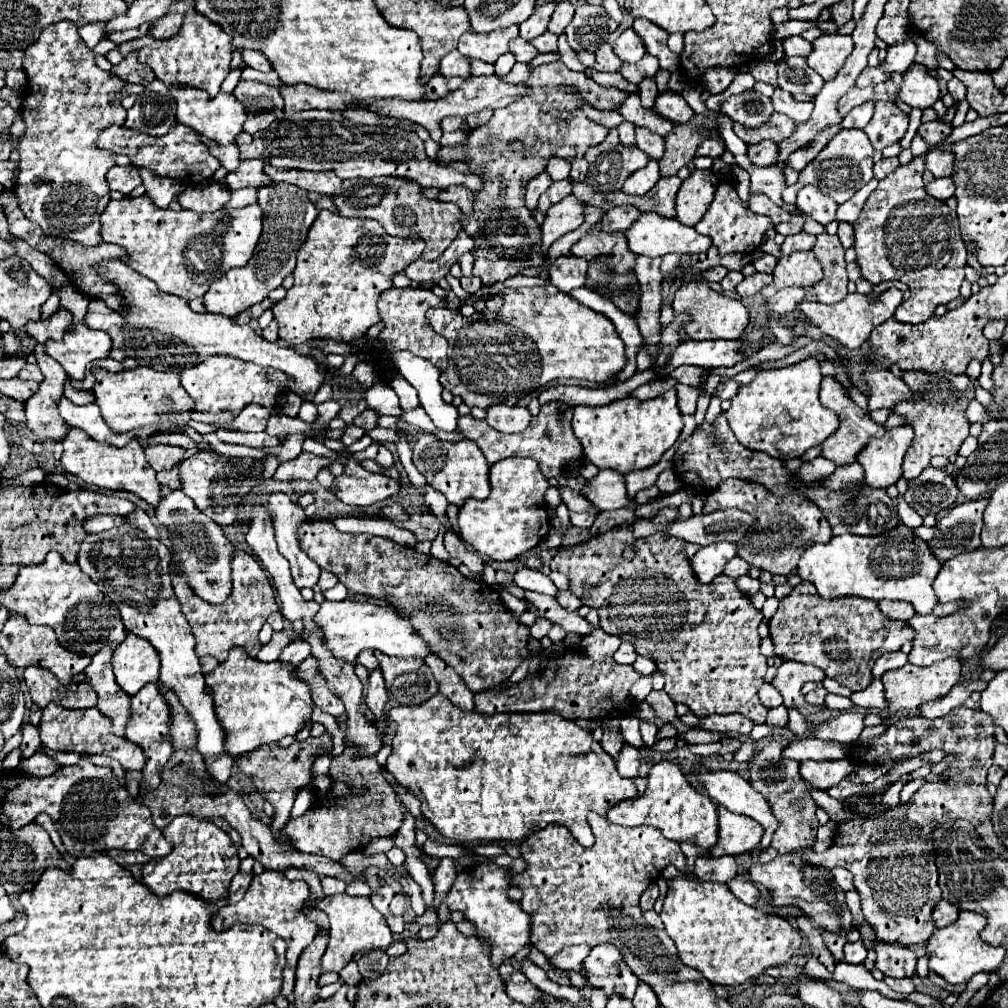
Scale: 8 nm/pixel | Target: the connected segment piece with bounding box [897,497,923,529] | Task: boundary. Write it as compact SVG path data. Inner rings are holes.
M897 497L897 503L899 503L899 517L901 517L901 521L903 521L905 527L915 529L915 527L919 527L923 523L923 519L905 503L903 497Z

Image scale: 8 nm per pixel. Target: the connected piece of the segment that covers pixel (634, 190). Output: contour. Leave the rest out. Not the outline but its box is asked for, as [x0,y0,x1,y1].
[623,161,661,195]

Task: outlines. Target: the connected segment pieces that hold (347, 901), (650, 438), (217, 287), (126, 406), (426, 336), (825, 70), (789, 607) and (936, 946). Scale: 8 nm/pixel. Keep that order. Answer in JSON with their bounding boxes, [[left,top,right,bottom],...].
[[317,893,393,973],[571,389,683,473],[203,183,319,319],[93,367,193,433],[377,287,449,369],[807,35,853,81],[769,581,915,691],[927,911,1005,985]]

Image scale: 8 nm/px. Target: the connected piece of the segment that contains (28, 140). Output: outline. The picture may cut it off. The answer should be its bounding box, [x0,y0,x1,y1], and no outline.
[15,21,127,245]

